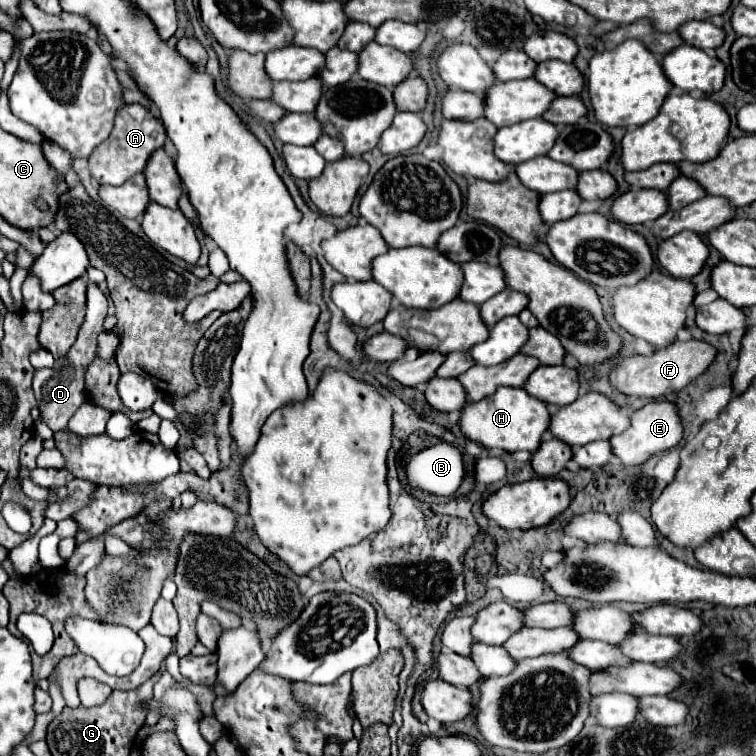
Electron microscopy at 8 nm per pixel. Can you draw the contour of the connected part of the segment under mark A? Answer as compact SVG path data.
M131 103L121 105L115 115L115 125L111 135L99 145L99 151L93 151L89 157L89 173L101 185L123 185L135 173L141 173L153 151L163 149L165 145L165 129L163 123L143 105Z

